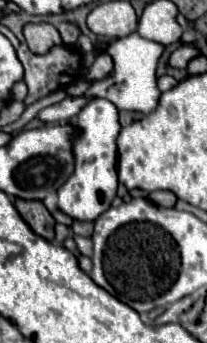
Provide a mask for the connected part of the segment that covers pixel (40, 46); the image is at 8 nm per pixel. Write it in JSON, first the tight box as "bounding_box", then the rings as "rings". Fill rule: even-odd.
{"bounding_box":[24,24,64,54],"rings":[[[28,24],[24,28],[24,36],[26,36],[28,48],[34,54],[46,54],[52,46],[64,44],[58,30],[52,24]]]}

